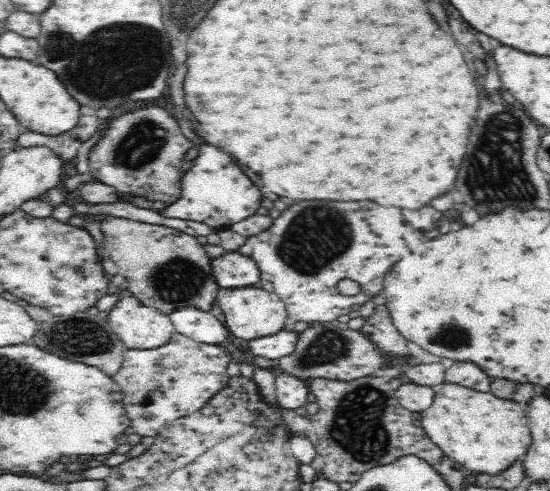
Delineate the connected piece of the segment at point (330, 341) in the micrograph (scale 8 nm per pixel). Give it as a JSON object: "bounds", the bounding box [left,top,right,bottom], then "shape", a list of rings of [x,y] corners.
{"bounds":[274,320,382,383],"shape":[[[338,320],[309,325],[298,333],[294,351],[274,361],[275,370],[306,383],[318,379],[357,381],[376,373],[382,363],[381,353],[364,336]]]}

